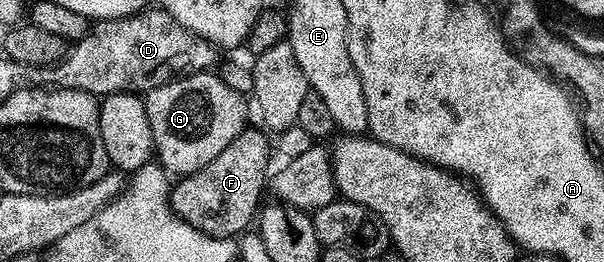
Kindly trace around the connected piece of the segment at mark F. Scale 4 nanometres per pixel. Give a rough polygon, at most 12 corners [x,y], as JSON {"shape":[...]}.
{"shape":[[244,131],[177,178],[173,211],[215,239],[247,232],[270,175],[267,139]]}

